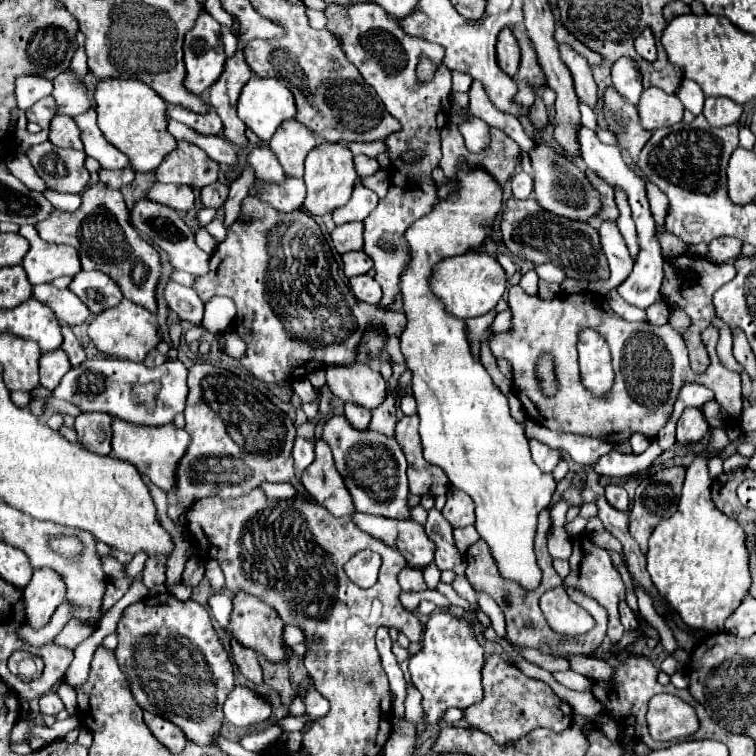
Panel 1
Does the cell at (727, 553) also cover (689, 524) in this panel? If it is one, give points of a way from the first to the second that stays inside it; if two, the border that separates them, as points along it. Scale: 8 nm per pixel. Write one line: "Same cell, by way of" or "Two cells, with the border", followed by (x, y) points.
Same cell, by way of (720, 547)

